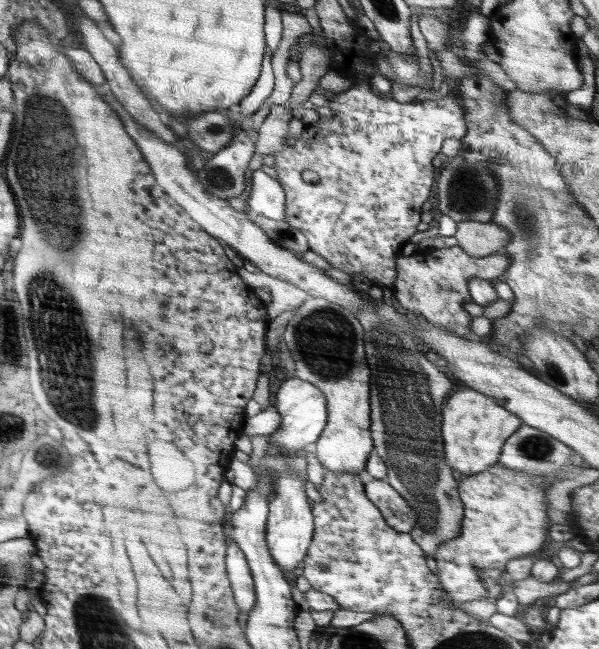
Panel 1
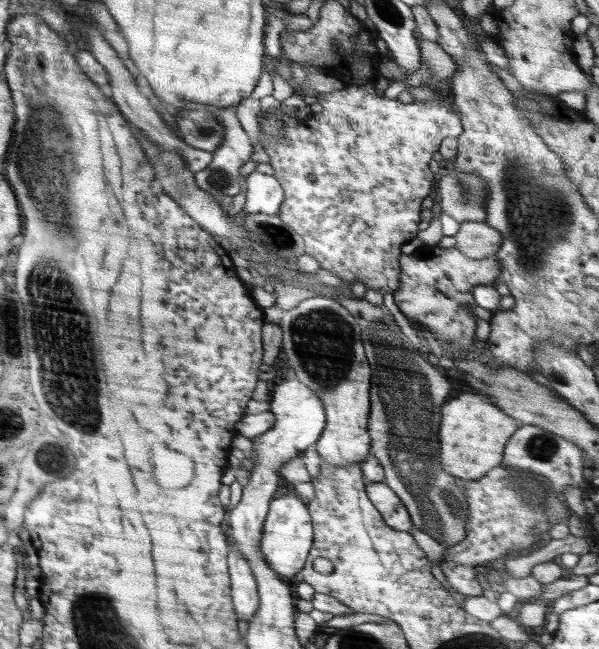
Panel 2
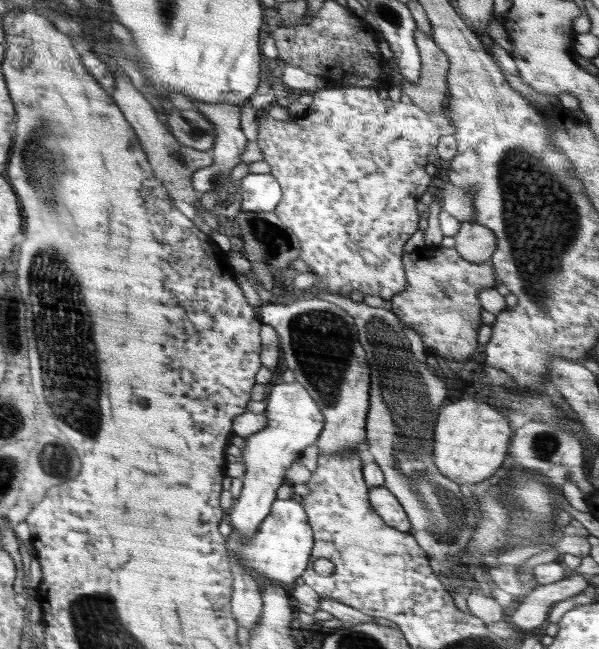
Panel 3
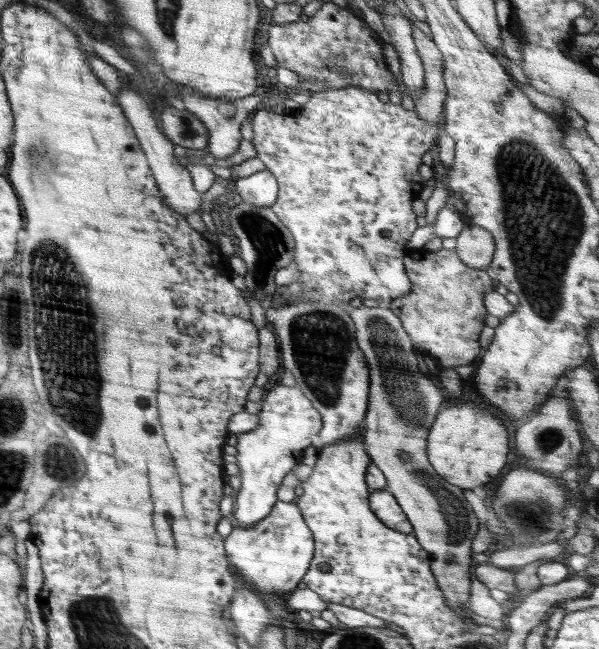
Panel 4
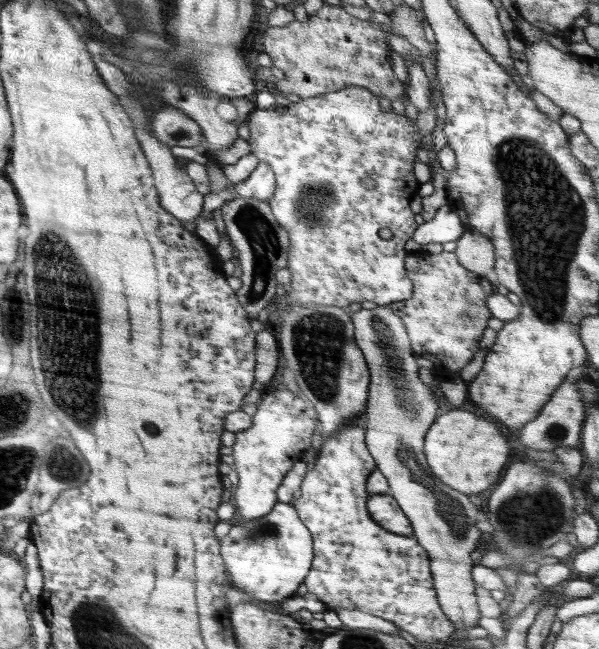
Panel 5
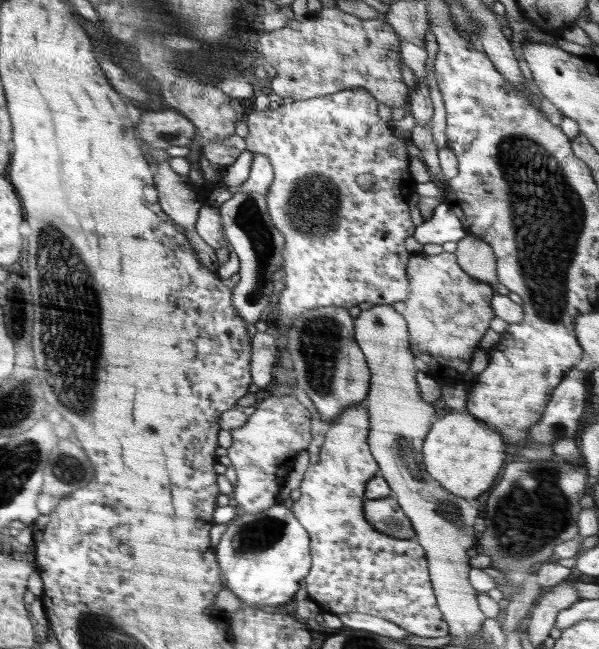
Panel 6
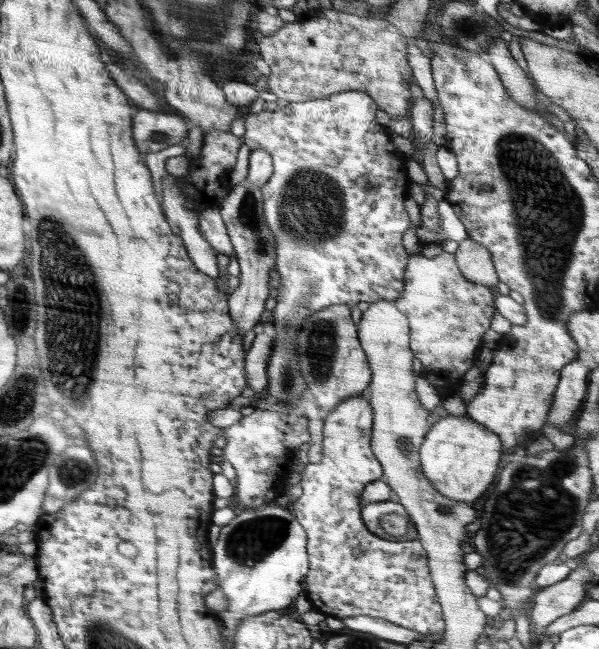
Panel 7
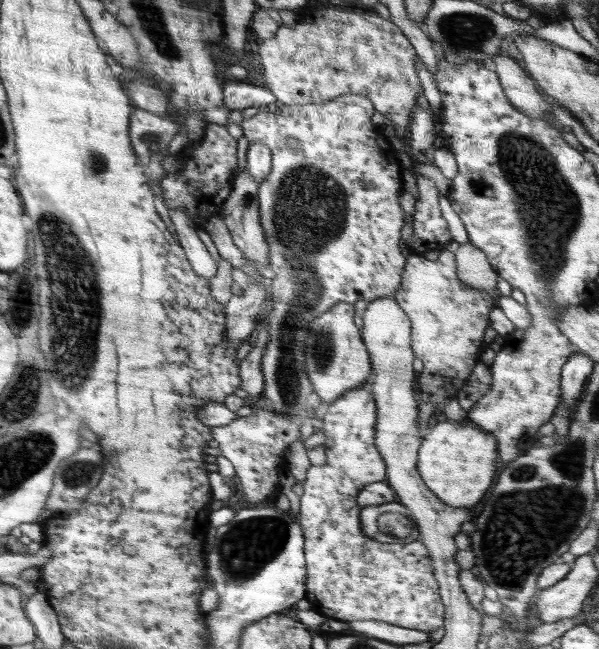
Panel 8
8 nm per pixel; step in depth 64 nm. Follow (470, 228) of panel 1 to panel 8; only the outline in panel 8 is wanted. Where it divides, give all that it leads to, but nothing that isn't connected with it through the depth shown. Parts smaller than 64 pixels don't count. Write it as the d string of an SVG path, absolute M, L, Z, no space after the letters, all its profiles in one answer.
M470 242L461 244L455 252L458 279L475 288L492 290L496 287L499 276L490 265L488 257L480 248Z

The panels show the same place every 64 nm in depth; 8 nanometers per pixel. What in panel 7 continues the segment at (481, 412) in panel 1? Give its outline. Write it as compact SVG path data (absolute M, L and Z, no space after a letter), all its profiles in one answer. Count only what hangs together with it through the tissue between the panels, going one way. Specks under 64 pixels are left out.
M467 415L446 416L433 424L419 450L424 476L440 494L454 501L474 503L494 482L503 448L500 437Z

